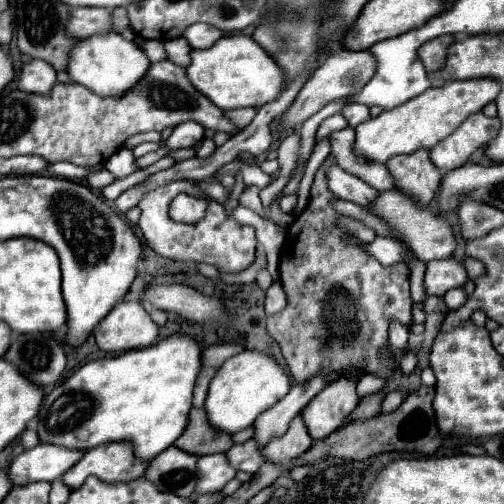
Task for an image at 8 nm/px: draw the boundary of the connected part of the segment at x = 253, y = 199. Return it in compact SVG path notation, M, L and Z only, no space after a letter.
M251 185L245 193L241 193L239 197L239 205L247 205L249 209L257 211L259 216L264 218L264 209L261 209L261 201L259 201L259 189L255 185Z

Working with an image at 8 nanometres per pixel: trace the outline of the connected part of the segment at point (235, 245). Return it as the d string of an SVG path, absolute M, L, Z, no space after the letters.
M173 181L173 183L167 183L163 187L147 193L147 197L143 197L143 201L139 201L139 207L141 207L139 229L143 231L143 239L153 247L153 251L157 251L159 255L169 257L169 259L209 263L209 265L217 267L221 273L245 271L255 259L255 247L257 247L255 229L249 225L239 225L235 219L227 217L223 205L217 201L209 203L207 215L203 217L203 221L199 221L195 225L171 221L168 215L170 202L182 192L195 197L207 198L200 189L195 187L193 181Z

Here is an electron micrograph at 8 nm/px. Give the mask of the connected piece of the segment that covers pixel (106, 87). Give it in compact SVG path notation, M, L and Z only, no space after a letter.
M105 33L101 37L87 37L79 41L77 49L71 51L67 73L75 83L91 89L93 93L101 97L119 99L127 95L147 75L149 67L151 61L133 41L125 41L123 37L117 37L117 33Z

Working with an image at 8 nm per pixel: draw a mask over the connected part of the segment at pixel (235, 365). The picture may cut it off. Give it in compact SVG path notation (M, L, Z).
M245 349L239 355L227 359L225 365L215 373L205 399L207 421L213 429L233 435L241 429L251 427L255 417L265 409L273 407L279 399L283 399L289 389L289 377L275 363L275 359L271 359L267 353Z

